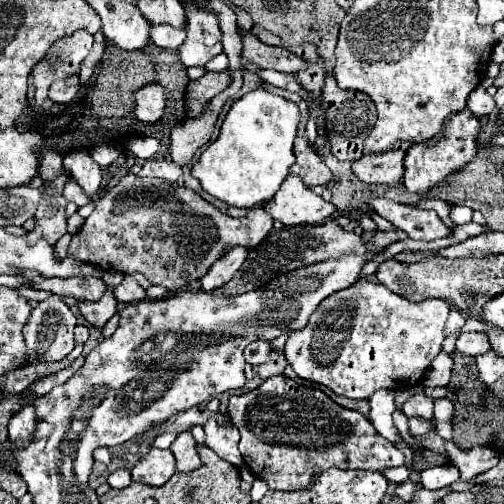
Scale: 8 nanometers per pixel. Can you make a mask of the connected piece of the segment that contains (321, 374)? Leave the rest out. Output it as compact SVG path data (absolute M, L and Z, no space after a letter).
M360 278L352 286L330 294L326 302L320 302L302 330L290 332L288 342L284 346L284 356L298 378L322 384L330 388L334 394L342 394L352 400L366 400L380 388L410 388L424 378L428 366L442 350L448 314L450 304L446 304L444 300L422 300L414 304L390 292L380 282Z

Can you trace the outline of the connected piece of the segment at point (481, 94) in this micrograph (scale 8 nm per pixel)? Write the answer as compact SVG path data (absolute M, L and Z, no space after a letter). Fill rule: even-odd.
M478 86L478 88L470 94L470 98L468 98L468 108L470 108L470 112L472 112L474 116L484 118L484 116L488 116L488 114L494 110L494 98L492 98L482 86Z

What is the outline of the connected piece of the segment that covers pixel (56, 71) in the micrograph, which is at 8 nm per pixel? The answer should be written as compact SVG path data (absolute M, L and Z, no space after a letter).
M78 30L70 38L58 40L50 48L50 54L46 56L46 60L42 60L34 66L32 76L34 76L34 88L36 88L36 104L42 110L50 110L54 104L48 98L50 84L56 80L62 80L70 74L76 74L80 70L80 62L88 56L92 42L94 42L92 34Z

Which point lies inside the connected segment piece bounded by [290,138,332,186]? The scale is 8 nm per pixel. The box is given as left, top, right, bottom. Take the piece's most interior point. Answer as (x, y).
(308, 166)

